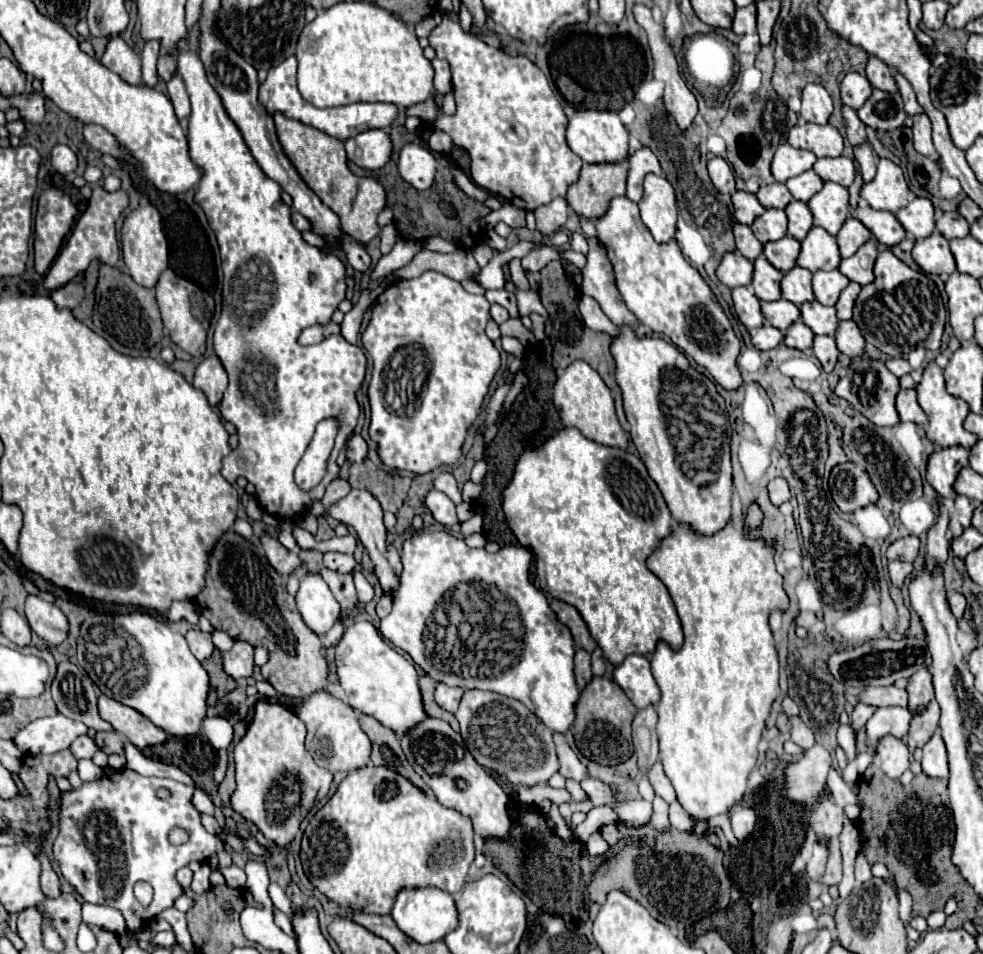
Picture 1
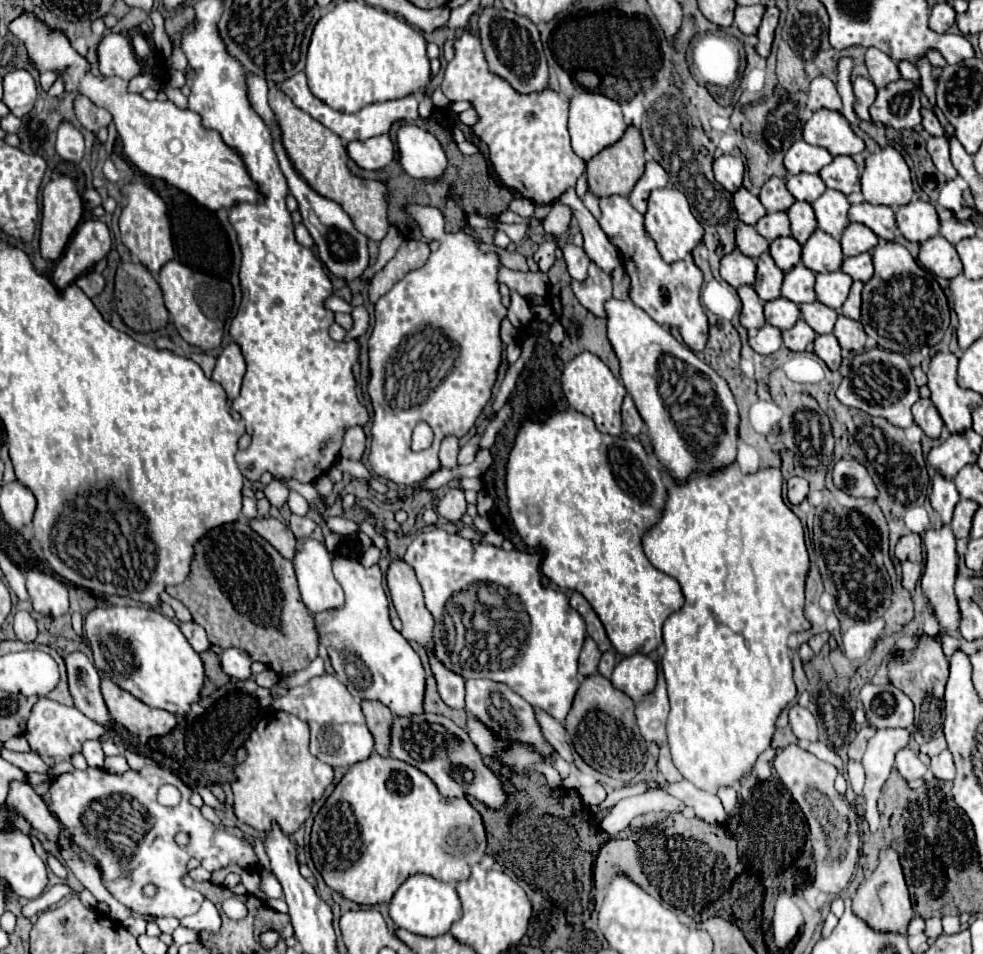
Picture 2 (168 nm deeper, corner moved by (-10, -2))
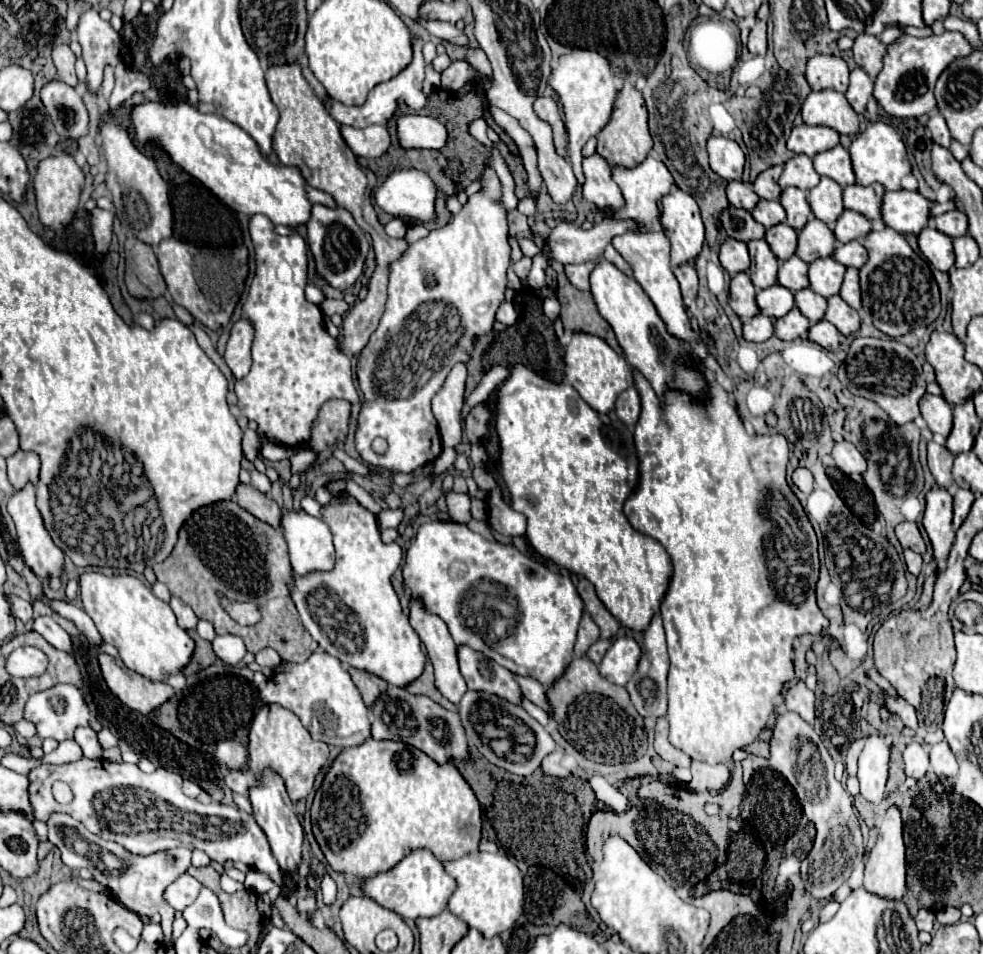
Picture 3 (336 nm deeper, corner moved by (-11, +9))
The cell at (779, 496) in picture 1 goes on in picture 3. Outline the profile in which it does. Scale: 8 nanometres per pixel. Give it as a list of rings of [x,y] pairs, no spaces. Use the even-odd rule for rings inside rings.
[[[795,469],[793,471],[793,483],[803,491],[803,493],[811,493],[813,491],[813,475],[807,469]]]

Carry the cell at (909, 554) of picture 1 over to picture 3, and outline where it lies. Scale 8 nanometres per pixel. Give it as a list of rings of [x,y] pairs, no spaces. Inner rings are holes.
[[[903,521],[895,527],[895,535],[901,543],[903,549],[913,549],[915,553],[925,553],[925,541],[919,533],[919,527],[915,523],[909,523],[909,521]]]

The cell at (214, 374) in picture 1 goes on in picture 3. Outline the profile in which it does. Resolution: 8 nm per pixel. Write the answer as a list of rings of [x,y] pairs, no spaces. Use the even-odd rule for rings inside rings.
[[[239,319],[231,327],[231,337],[227,341],[227,351],[223,355],[227,367],[233,373],[233,379],[241,381],[251,367],[251,343],[253,343],[253,329],[247,319]]]

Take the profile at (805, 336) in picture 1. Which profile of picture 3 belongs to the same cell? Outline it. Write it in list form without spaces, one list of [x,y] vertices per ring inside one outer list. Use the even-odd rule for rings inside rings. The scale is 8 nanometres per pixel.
[[[793,307],[785,317],[775,321],[775,335],[783,341],[793,341],[805,335],[809,327],[811,323],[807,321],[807,317],[803,317],[803,313],[797,307]]]

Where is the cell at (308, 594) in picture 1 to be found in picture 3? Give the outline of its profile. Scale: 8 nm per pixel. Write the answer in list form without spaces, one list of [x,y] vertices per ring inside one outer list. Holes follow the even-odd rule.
[[[293,511],[283,515],[283,535],[289,547],[291,567],[295,575],[311,575],[311,573],[327,573],[335,565],[335,549],[333,549],[333,535],[329,525],[323,519],[311,517],[305,511]]]

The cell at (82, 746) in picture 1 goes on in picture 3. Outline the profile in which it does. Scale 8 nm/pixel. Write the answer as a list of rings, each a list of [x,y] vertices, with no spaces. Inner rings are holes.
[[[79,727],[75,731],[75,741],[81,745],[83,755],[89,759],[99,759],[103,755],[103,747],[97,739],[97,733],[91,727]]]

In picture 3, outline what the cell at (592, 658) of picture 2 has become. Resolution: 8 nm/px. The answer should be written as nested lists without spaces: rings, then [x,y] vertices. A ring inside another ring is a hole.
[[[583,613],[581,625],[579,625],[579,635],[577,635],[577,643],[575,643],[575,655],[583,657],[587,653],[587,649],[599,639],[599,627],[595,625],[595,621],[591,621],[591,617],[587,617],[587,613]]]

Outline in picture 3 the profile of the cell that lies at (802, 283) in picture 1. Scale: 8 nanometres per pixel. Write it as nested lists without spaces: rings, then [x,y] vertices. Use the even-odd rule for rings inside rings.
[[[793,255],[791,259],[787,259],[787,261],[783,261],[783,263],[779,265],[777,283],[783,285],[783,287],[787,287],[789,291],[797,293],[797,291],[809,287],[807,269],[809,269],[809,265],[807,265],[803,259],[799,259],[797,255]]]

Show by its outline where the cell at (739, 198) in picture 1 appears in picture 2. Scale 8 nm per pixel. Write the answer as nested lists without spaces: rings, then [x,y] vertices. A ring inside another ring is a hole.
[[[740,188],[738,192],[734,192],[734,208],[738,212],[738,218],[744,222],[744,224],[750,224],[754,226],[764,214],[764,206],[760,204],[760,200],[756,196],[752,196],[746,188]]]

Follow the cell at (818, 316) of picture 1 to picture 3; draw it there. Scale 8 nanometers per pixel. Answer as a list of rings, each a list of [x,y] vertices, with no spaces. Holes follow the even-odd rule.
[[[801,289],[795,293],[795,305],[799,307],[799,311],[811,321],[817,323],[821,319],[825,319],[825,311],[827,311],[827,299],[817,295],[813,289]]]

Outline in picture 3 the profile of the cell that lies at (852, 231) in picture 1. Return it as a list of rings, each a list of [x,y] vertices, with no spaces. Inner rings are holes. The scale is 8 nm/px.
[[[843,211],[843,215],[837,219],[837,227],[835,227],[835,237],[841,243],[865,237],[871,231],[871,223],[869,219],[865,219],[861,213],[855,211]]]

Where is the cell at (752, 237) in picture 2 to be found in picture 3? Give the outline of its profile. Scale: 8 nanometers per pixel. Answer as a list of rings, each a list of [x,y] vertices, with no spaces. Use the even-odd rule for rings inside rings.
[[[729,205],[723,213],[721,213],[721,223],[725,227],[725,231],[743,243],[755,241],[755,239],[763,239],[765,237],[765,227],[759,225],[749,211],[745,209],[737,209],[733,205]]]

